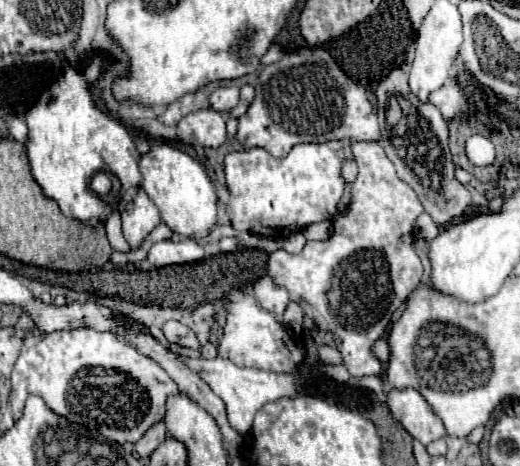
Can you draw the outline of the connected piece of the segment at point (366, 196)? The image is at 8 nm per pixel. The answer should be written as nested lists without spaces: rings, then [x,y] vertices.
[[[352,143],[352,155],[358,163],[358,177],[352,185],[352,201],[348,211],[334,215],[332,235],[324,241],[308,241],[300,253],[288,253],[278,249],[270,255],[268,273],[274,277],[274,285],[282,285],[290,301],[296,301],[302,311],[334,335],[336,347],[344,359],[344,367],[352,377],[380,375],[382,363],[372,355],[372,343],[384,335],[392,313],[400,303],[416,289],[422,277],[422,263],[412,245],[412,229],[416,217],[424,211],[416,193],[398,179],[394,163],[386,157],[380,143]]]

